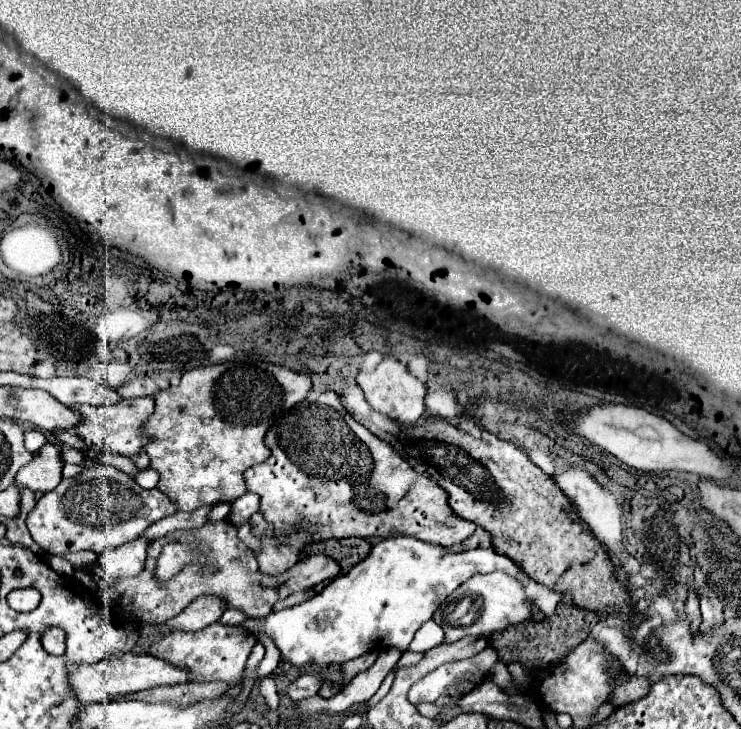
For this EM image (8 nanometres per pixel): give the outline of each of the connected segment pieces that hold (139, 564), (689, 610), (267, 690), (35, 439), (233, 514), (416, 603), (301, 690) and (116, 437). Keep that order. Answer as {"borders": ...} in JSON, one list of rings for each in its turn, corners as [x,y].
{"borders":[[[[136,539],[120,545],[118,549],[106,551],[98,559],[100,569],[106,571],[112,579],[134,577],[136,573],[140,573],[140,569],[144,569],[146,547],[148,547],[146,539]]],[[[691,589],[688,592],[688,598],[686,602],[686,613],[687,617],[690,620],[690,631],[693,634],[696,634],[699,630],[701,624],[701,612],[699,607],[699,599],[696,595],[696,591]]],[[[272,675],[260,679],[260,693],[262,693],[264,701],[270,705],[270,709],[278,709],[278,693],[276,693],[276,683],[274,683]]],[[[30,429],[30,431],[24,431],[24,445],[30,453],[36,453],[44,443],[46,443],[46,435],[42,431],[36,431],[36,429]]],[[[244,493],[240,499],[236,499],[232,503],[232,509],[228,513],[228,521],[238,527],[246,521],[250,521],[250,517],[258,511],[258,503],[260,503],[260,497],[254,495],[254,493]]],[[[408,535],[388,537],[374,545],[370,555],[346,575],[336,577],[322,593],[264,619],[248,619],[242,627],[248,633],[264,633],[274,639],[282,657],[294,665],[344,663],[368,651],[382,651],[384,645],[406,651],[414,633],[432,619],[436,607],[458,585],[476,573],[492,571],[504,571],[524,587],[530,585],[526,573],[492,547],[454,553]]],[[[300,675],[296,681],[292,681],[286,689],[288,697],[292,701],[302,701],[302,699],[308,699],[308,697],[314,697],[318,695],[318,689],[322,685],[322,679],[316,677],[316,675]]],[[[138,397],[138,399],[122,399],[116,405],[104,405],[104,407],[92,407],[92,405],[74,405],[84,421],[76,427],[78,437],[82,437],[88,445],[96,445],[102,451],[110,451],[124,457],[136,457],[146,443],[150,443],[150,437],[140,433],[140,427],[144,421],[154,413],[154,397]]]]}

